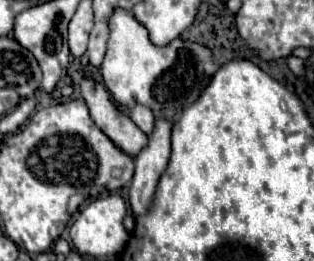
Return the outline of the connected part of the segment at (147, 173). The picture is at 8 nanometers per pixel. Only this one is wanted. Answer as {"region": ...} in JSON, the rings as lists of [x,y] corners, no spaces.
{"region":[[[157,119],[153,131],[147,135],[149,143],[135,157],[135,175],[129,189],[129,203],[135,215],[147,211],[159,175],[167,169],[171,151],[171,127],[173,123],[169,119]]]}

